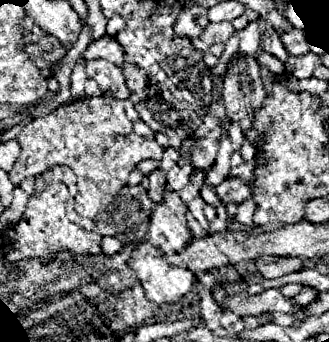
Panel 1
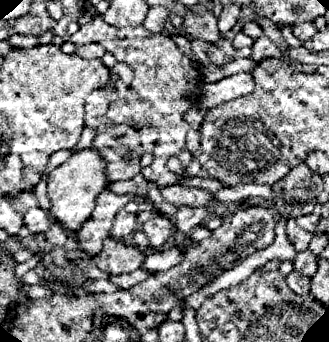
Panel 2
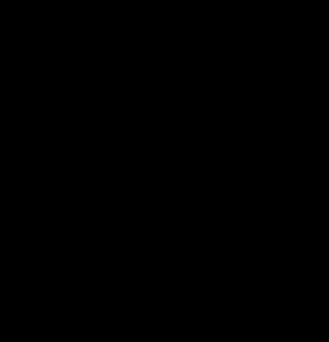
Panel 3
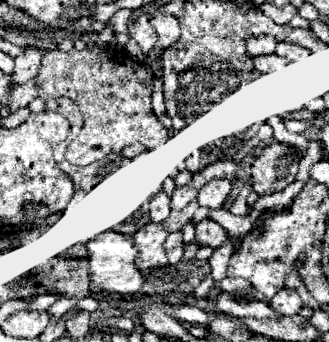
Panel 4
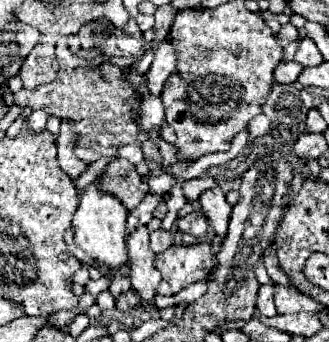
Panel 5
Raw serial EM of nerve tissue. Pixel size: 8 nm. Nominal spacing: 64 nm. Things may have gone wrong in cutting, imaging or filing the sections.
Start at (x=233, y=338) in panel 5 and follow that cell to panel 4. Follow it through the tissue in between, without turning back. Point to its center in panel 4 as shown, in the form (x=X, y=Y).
(x=234, y=331)

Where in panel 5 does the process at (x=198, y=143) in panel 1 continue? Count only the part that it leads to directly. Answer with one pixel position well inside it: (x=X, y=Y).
(x=218, y=211)

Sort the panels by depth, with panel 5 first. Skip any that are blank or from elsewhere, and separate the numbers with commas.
5, 2, 4, 1

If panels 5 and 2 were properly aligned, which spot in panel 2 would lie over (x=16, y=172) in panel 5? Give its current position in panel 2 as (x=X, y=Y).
(x=47, y=80)

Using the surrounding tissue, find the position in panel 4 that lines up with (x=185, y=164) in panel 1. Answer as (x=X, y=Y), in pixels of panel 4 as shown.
(x=192, y=188)

